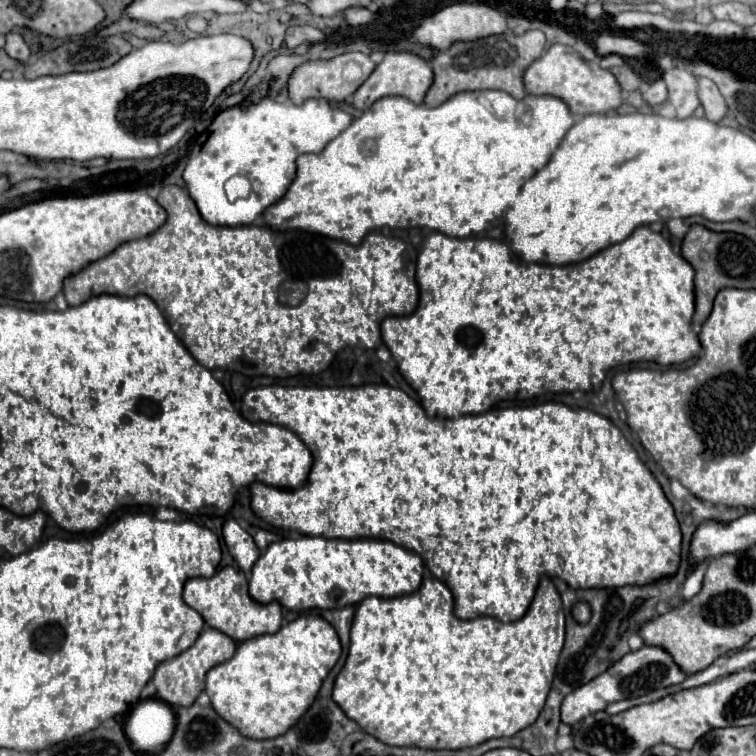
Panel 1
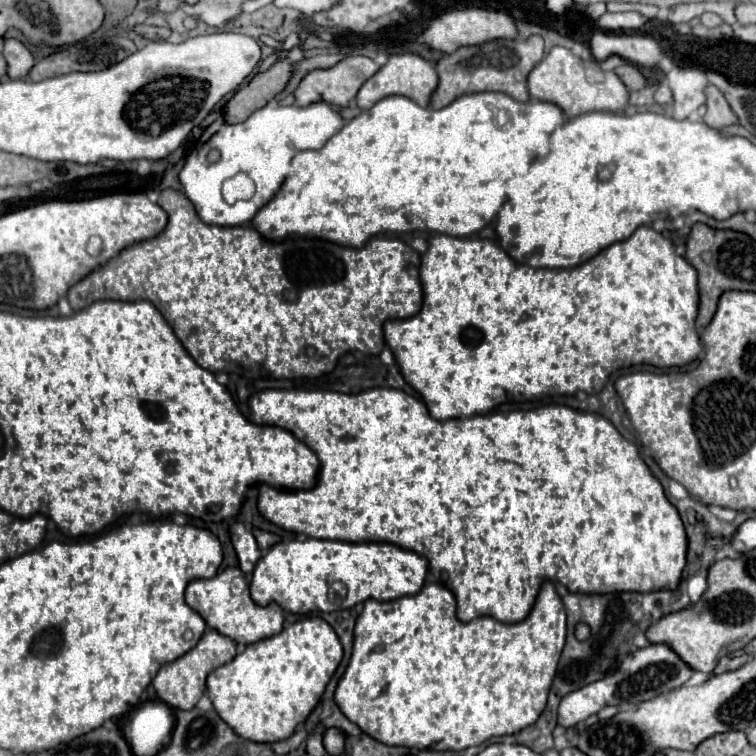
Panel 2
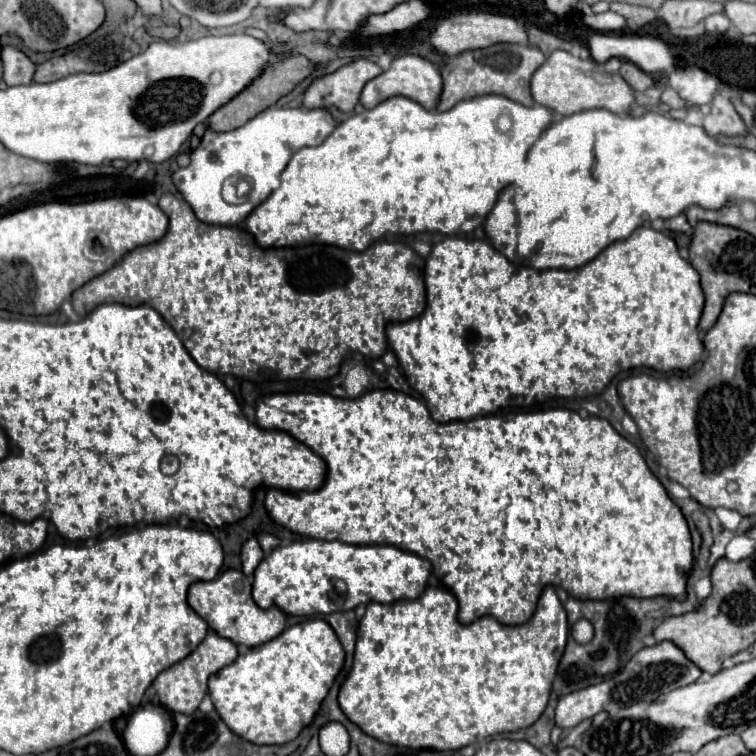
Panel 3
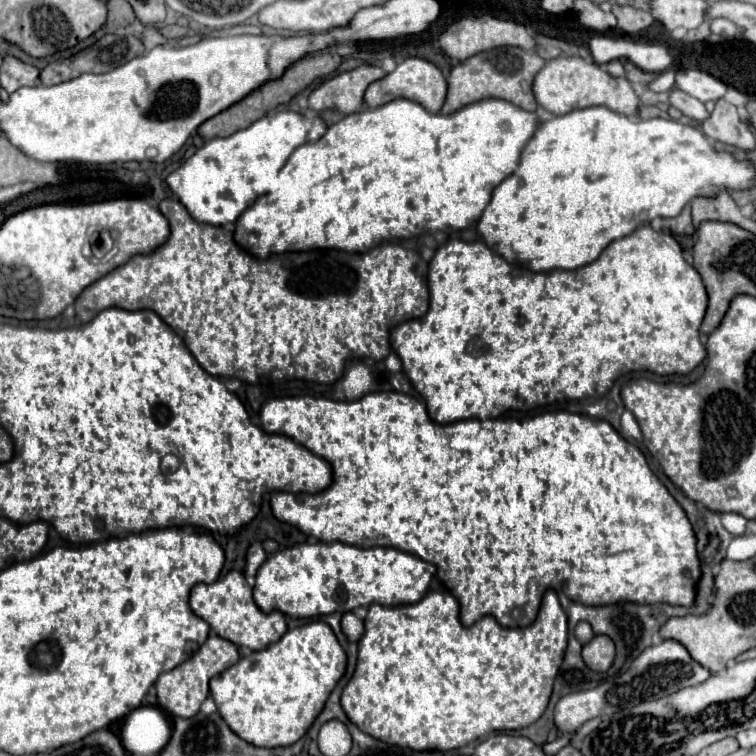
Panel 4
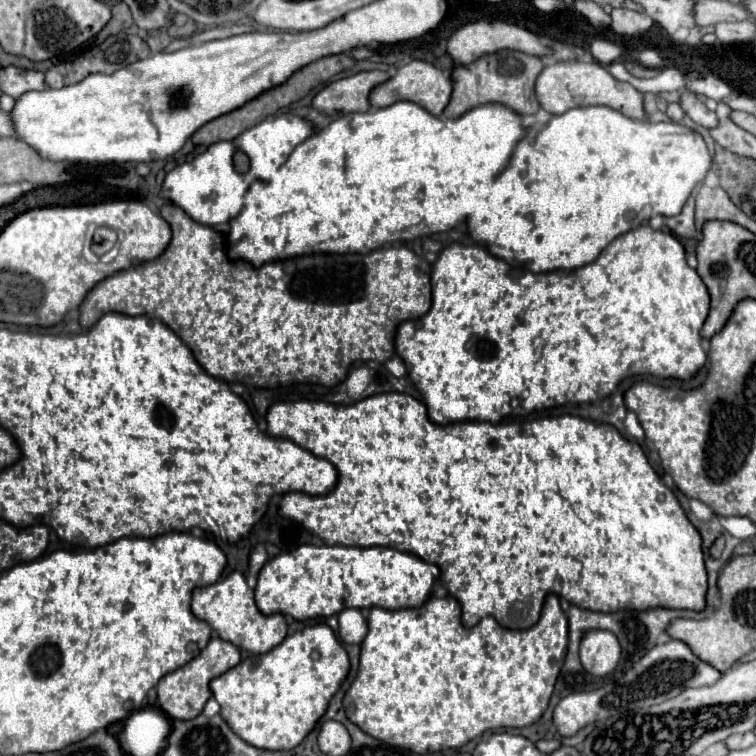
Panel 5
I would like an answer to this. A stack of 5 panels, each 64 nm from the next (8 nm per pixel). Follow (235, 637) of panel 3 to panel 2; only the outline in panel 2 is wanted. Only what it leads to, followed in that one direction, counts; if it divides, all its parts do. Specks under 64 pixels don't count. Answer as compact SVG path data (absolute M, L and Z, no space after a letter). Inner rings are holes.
M226 568L220 574L216 574L210 580L194 580L186 588L186 604L196 610L210 628L216 632L228 636L230 640L238 644L254 644L256 640L264 640L264 636L276 636L280 628L284 626L284 612L278 604L270 606L258 606L252 598L250 592L244 590L240 596L232 594L230 586L236 576L244 576L240 568Z

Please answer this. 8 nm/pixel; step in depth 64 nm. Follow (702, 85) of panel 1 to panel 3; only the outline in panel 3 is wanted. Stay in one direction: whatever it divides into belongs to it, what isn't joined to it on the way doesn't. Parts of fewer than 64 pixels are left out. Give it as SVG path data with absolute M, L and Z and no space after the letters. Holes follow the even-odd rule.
M722 94L712 100L712 112L704 118L704 130L710 136L722 134L728 138L748 134L748 128L744 128L744 120L740 120L740 114L736 112L734 104Z

